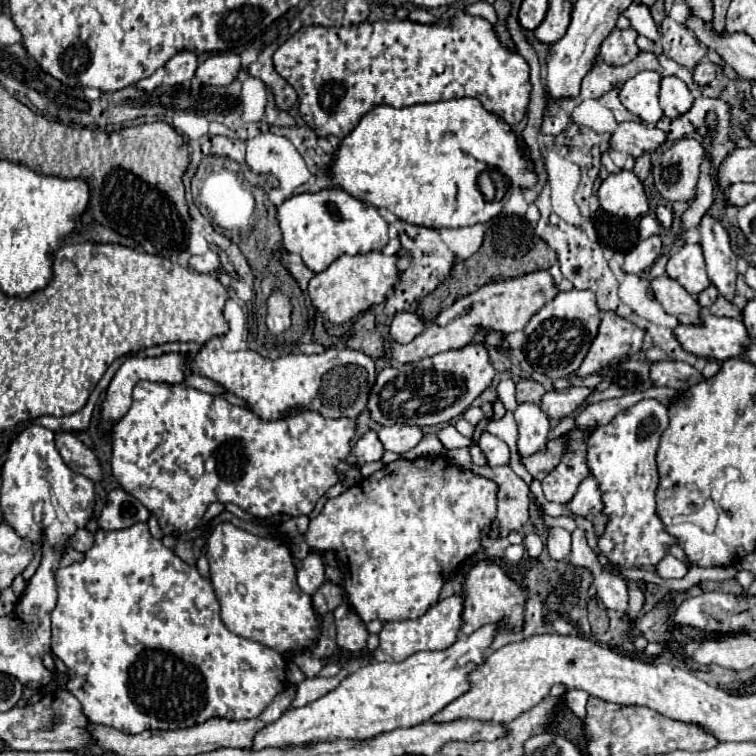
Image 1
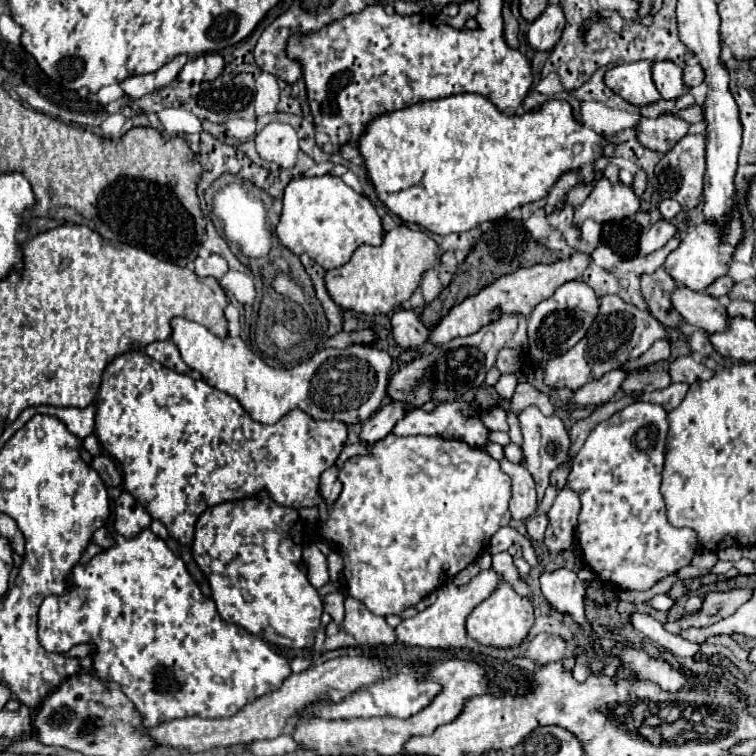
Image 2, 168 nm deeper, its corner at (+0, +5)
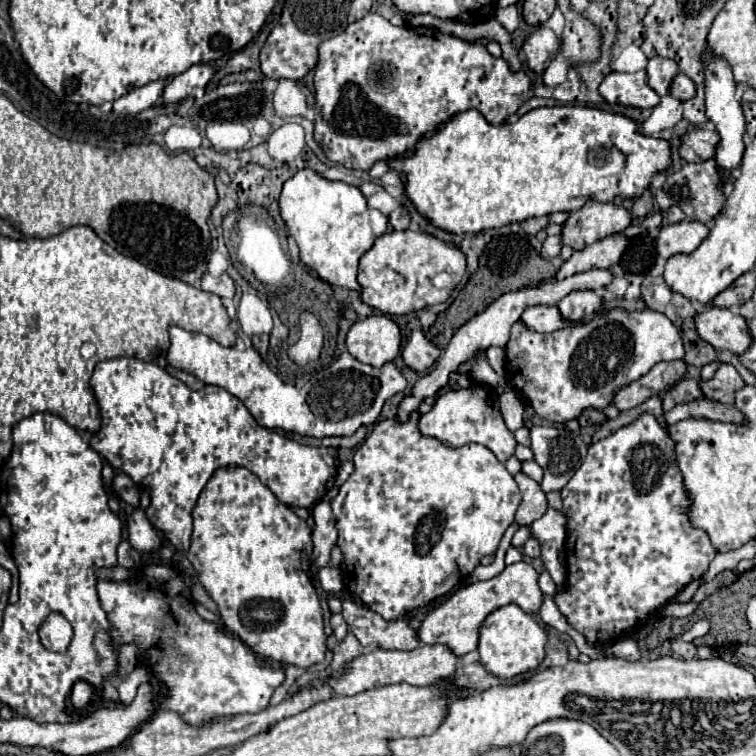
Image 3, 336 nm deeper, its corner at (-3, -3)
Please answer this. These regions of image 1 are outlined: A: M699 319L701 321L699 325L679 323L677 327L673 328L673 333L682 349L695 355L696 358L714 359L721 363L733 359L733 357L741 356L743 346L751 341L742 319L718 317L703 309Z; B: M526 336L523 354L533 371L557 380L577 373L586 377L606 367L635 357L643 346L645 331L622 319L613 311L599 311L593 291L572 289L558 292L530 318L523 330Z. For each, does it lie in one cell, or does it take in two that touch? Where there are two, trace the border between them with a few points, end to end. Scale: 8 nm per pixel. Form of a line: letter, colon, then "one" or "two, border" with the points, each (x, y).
A: one
B: two, border (601, 312), (598, 330), (586, 356), (577, 368), (577, 372)

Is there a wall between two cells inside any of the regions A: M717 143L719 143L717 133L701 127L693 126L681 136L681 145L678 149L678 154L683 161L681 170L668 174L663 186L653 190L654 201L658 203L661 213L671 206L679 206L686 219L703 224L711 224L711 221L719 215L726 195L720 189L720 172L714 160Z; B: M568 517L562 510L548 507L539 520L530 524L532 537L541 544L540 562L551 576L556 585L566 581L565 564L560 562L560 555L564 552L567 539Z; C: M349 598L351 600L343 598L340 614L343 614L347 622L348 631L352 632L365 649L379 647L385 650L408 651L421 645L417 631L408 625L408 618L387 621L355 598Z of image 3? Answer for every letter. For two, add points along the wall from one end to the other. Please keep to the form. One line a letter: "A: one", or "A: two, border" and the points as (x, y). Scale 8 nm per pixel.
A: two, border (713, 158), (698, 162), (683, 163)
B: one
C: one

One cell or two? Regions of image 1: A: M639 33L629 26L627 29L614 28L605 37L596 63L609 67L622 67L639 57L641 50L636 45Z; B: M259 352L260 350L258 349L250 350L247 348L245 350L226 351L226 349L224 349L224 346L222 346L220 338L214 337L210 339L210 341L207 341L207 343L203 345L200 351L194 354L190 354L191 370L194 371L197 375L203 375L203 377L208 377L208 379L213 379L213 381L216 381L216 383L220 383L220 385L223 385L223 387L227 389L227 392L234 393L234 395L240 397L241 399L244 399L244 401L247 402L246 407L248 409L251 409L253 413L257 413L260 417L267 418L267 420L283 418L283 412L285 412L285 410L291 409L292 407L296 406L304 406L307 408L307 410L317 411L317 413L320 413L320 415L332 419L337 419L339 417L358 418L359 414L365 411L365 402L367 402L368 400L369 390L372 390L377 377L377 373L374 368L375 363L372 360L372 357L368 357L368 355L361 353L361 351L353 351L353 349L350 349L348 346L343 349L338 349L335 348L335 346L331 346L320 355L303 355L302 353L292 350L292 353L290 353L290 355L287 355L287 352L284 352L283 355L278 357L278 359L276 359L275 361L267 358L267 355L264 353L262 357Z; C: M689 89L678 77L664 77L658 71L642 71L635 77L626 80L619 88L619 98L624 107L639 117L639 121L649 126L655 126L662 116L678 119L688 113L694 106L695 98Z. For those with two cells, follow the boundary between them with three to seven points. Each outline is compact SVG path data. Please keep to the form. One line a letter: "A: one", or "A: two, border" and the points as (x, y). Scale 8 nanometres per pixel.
A: one
B: one
C: two, border (662, 77), (659, 82), (658, 101), (664, 115)

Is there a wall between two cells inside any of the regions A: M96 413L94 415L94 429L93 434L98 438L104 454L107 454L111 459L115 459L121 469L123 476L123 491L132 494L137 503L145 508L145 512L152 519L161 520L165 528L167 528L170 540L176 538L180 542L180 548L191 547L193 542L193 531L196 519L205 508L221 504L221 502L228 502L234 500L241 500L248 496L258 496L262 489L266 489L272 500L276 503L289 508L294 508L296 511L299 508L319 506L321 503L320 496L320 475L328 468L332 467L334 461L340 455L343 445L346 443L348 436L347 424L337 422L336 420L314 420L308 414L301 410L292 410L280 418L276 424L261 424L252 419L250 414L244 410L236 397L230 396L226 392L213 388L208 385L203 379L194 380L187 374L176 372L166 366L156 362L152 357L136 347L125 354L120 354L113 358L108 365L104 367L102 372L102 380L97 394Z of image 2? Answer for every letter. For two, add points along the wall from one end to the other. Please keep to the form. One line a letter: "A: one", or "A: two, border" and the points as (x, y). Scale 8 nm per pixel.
A: one

